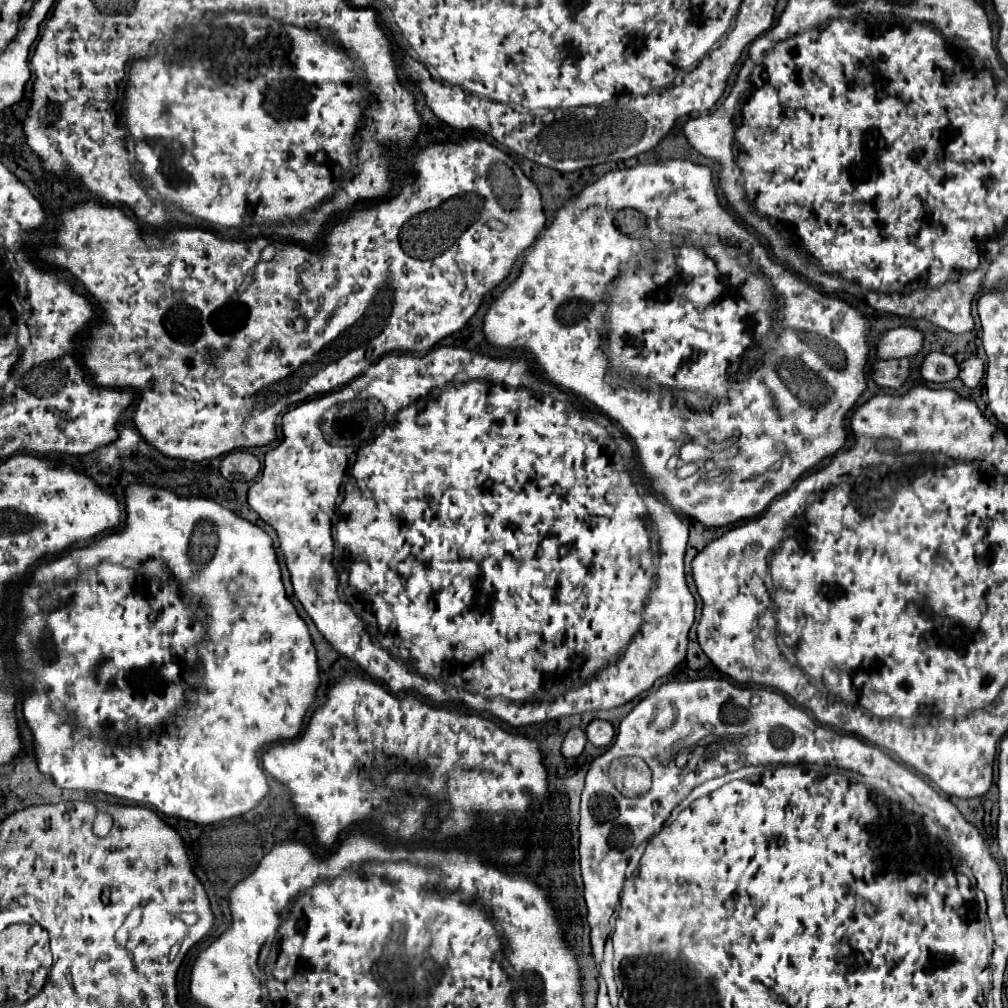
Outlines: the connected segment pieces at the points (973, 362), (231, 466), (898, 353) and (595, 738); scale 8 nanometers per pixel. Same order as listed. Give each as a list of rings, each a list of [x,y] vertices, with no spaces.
[[[972,356],[960,364],[960,380],[968,388],[976,388],[984,376],[984,360],[978,356]]]
[[[234,450],[230,454],[224,456],[222,464],[220,464],[220,472],[226,480],[242,480],[242,482],[250,482],[258,476],[260,472],[260,462],[254,454],[246,452],[246,450]]]
[[[894,328],[888,330],[880,344],[878,344],[878,356],[888,358],[912,358],[922,352],[924,346],[924,334],[916,328]]]
[[[592,720],[586,728],[586,736],[594,746],[610,746],[614,740],[614,728],[606,720]]]

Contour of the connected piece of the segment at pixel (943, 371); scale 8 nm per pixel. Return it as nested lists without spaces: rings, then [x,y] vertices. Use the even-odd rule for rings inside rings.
[[[932,352],[924,358],[922,376],[928,382],[950,382],[958,378],[958,364],[952,356],[942,352]]]

